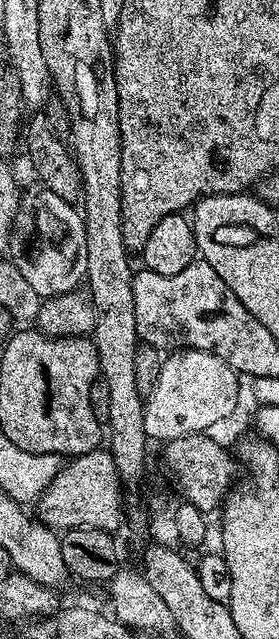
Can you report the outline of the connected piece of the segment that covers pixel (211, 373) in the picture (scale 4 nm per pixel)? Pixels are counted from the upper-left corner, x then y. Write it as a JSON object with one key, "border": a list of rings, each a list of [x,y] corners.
{"border":[[[178,349],[162,362],[159,369],[159,381],[155,381],[155,389],[145,399],[145,433],[150,440],[161,439],[168,441],[187,437],[188,435],[200,435],[208,432],[208,427],[221,423],[233,415],[237,407],[237,398],[241,395],[241,383],[238,372],[223,361],[215,353],[195,351],[192,349]]]}

